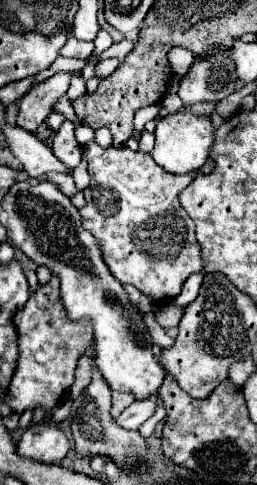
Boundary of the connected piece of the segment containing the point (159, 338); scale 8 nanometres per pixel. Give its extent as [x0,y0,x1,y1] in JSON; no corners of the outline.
[145,312,175,350]

